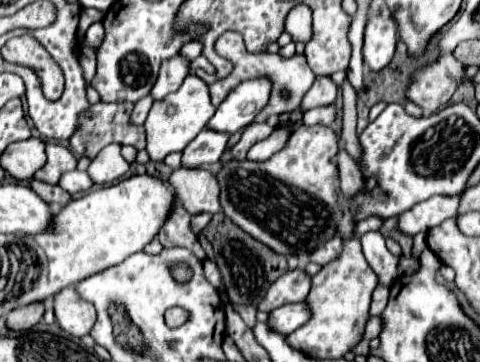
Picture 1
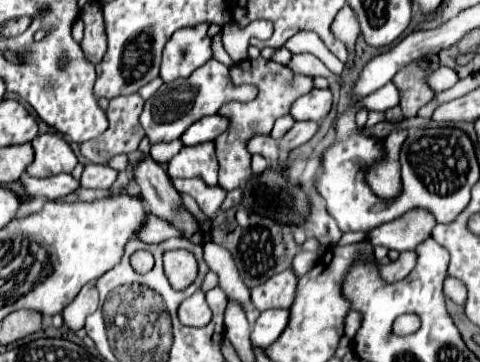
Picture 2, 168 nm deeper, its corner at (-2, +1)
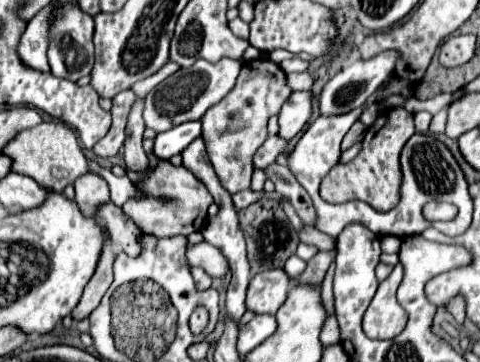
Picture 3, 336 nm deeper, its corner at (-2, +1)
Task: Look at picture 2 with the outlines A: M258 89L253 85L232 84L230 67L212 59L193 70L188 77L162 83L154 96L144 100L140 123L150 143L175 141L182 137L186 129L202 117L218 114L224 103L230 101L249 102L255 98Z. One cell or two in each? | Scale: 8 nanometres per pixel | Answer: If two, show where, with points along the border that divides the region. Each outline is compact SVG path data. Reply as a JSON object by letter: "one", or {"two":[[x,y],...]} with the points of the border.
{"A":"one"}

